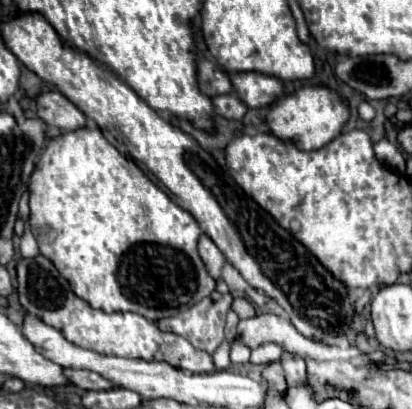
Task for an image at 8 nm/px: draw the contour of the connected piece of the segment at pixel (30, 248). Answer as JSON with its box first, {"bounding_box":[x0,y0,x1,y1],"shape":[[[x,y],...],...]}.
{"bounding_box":[20,220,40,258],"shape":[[[26,220],[26,224],[24,224],[24,234],[20,238],[20,252],[22,252],[24,258],[38,256],[38,252],[40,252],[38,244],[36,244],[36,238],[34,238],[34,234],[30,230],[30,220]]]}

